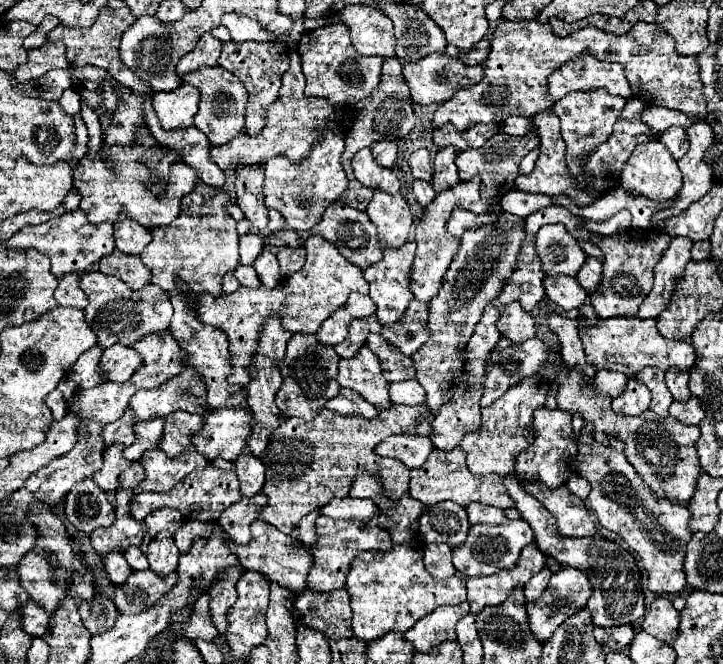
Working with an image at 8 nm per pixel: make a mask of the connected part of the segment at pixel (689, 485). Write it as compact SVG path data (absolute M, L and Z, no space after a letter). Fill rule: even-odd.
M554 360L554 364L558 364L558 408L570 414L580 414L586 422L592 422L592 436L598 442L604 442L608 436L624 440L628 462L642 476L644 484L656 494L656 498L668 498L668 502L680 502L686 506L696 490L696 478L702 474L694 448L696 440L700 438L700 428L684 426L674 418L658 416L652 410L646 410L640 416L614 414L610 408L610 398L594 394L592 384L582 378L580 370L570 372L560 360Z

